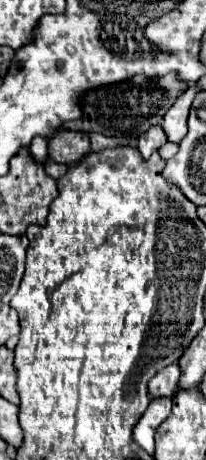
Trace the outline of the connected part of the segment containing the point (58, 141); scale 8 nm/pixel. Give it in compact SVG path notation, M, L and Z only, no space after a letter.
M63 131L49 139L49 157L57 163L71 165L75 161L81 161L89 151L91 151L91 143L87 133Z

